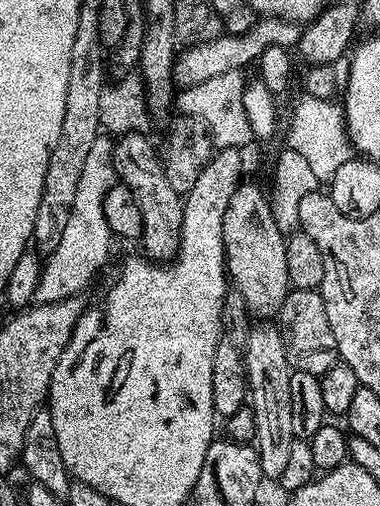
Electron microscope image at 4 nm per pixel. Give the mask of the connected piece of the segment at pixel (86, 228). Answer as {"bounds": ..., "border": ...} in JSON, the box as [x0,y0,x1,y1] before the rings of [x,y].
{"bounds":[35,137,115,304],"border":[[[101,137],[93,141],[89,157],[85,157],[85,169],[81,169],[81,181],[77,181],[77,197],[73,197],[69,221],[65,221],[65,233],[61,233],[61,245],[57,245],[57,249],[50,252],[42,264],[35,290],[36,304],[82,296],[82,291],[94,281],[95,274],[106,265],[111,255],[113,236],[109,221],[105,221],[105,193],[109,193],[115,182],[115,149],[110,138]]]}

